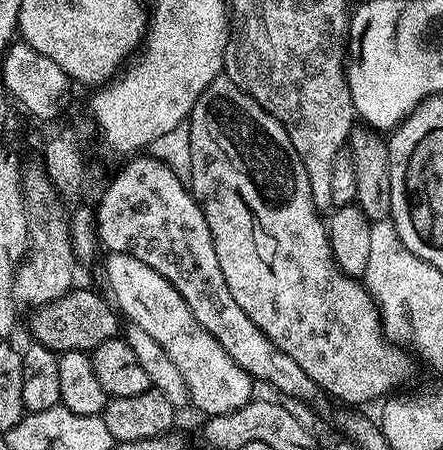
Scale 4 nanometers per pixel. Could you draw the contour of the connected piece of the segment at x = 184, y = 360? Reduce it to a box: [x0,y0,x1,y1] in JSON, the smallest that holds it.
[104,252,254,418]

